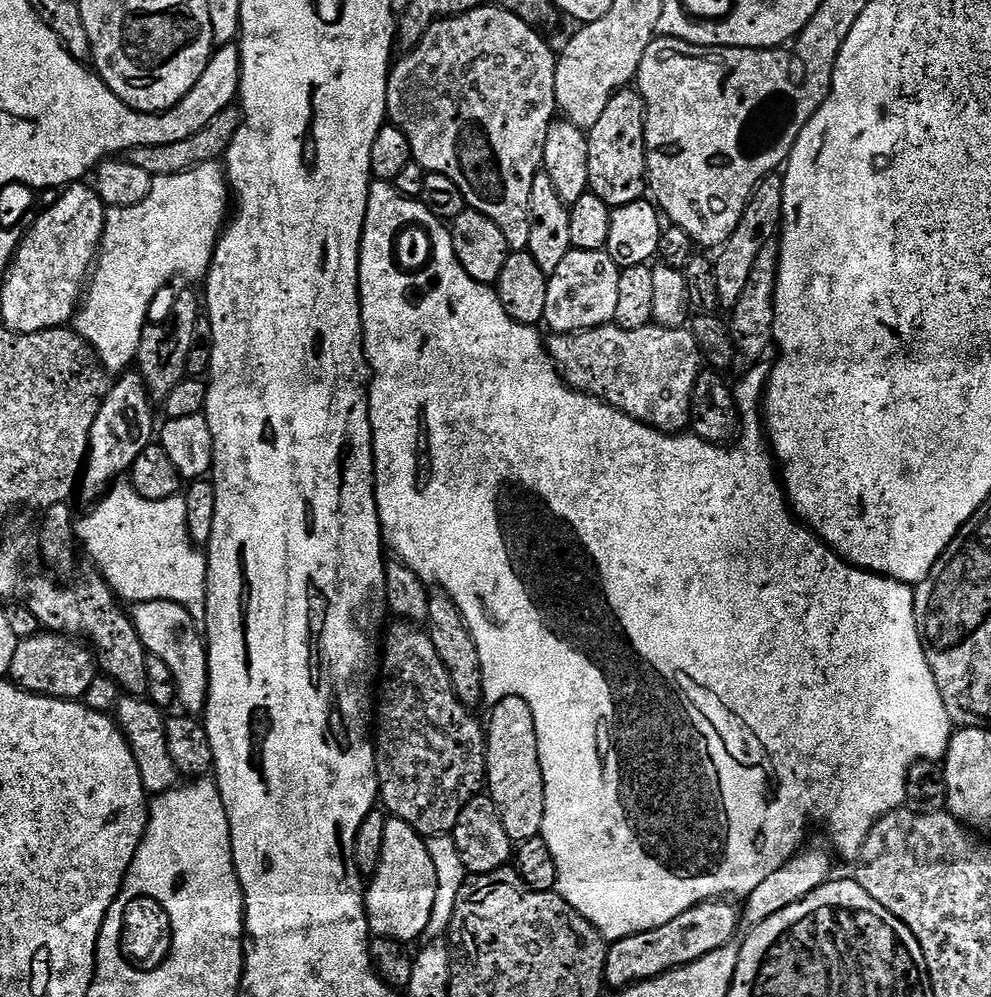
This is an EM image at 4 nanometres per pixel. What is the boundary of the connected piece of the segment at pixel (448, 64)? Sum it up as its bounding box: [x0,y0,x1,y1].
[386,6,558,252]

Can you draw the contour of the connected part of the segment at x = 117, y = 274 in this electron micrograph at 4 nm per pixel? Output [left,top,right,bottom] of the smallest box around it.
[74,162,229,373]

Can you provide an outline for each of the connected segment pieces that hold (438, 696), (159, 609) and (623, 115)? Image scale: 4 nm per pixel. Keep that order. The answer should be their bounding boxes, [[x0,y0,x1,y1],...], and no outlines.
[[374,622,486,837],[130,601,208,717],[587,87,648,208]]

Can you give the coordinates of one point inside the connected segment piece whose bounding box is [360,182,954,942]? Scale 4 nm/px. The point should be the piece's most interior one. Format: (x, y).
(704, 675)

